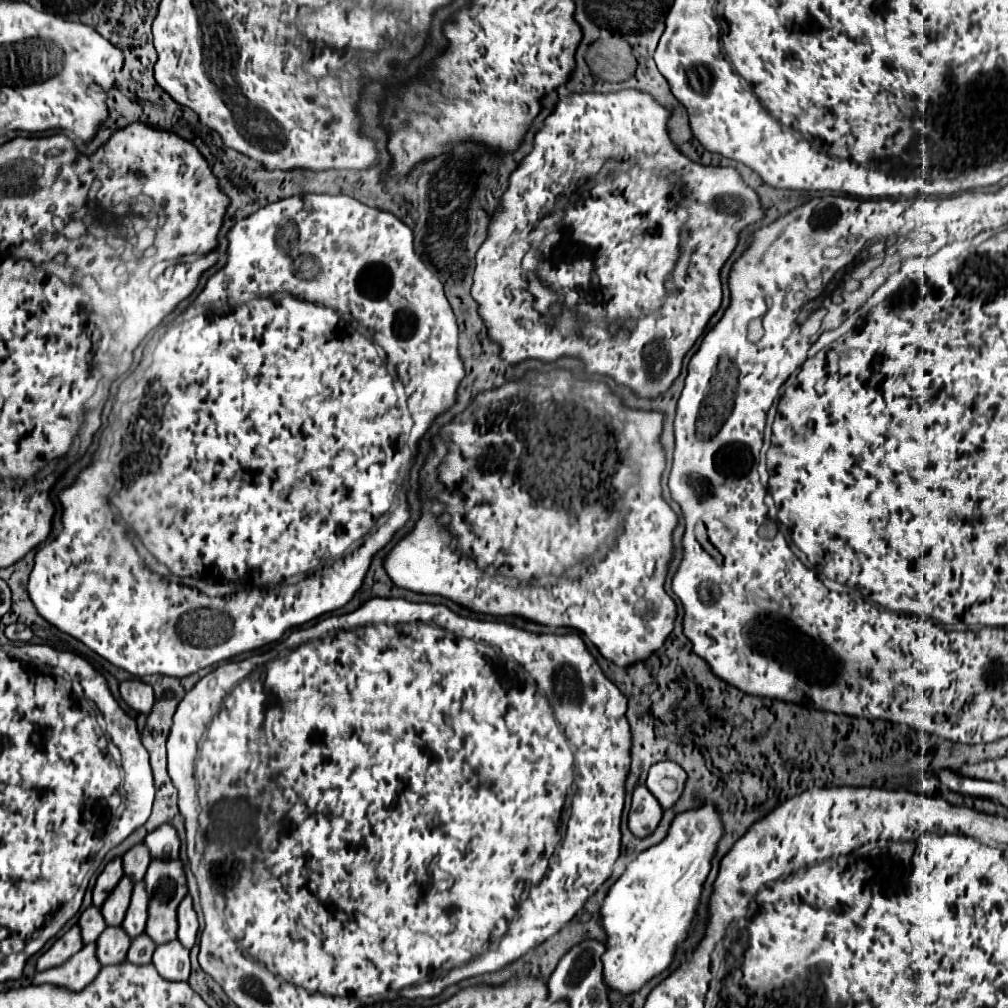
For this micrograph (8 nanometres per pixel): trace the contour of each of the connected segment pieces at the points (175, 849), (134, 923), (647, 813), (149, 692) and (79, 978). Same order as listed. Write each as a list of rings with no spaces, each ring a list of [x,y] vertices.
[[[161,825],[157,831],[149,833],[143,841],[149,847],[149,853],[153,859],[177,859],[179,857],[179,837],[177,831],[171,825]]]
[[[135,883],[133,887],[133,897],[131,897],[131,905],[129,911],[125,915],[123,921],[123,929],[125,933],[135,939],[145,931],[145,921],[147,921],[147,893],[145,893],[145,883]]]
[[[637,785],[633,791],[633,803],[629,811],[629,829],[635,837],[647,837],[655,831],[663,815],[661,805],[653,799],[645,785]]]
[[[129,679],[129,681],[123,681],[119,685],[119,691],[121,691],[121,699],[131,707],[135,709],[137,713],[149,713],[151,707],[153,707],[153,689],[151,685],[139,681],[139,679]]]
[[[95,943],[83,945],[83,949],[73,955],[73,959],[65,961],[57,969],[47,969],[41,971],[33,977],[33,985],[55,985],[55,987],[65,987],[69,991],[83,991],[93,979],[99,975],[101,965],[97,963],[95,957]]]

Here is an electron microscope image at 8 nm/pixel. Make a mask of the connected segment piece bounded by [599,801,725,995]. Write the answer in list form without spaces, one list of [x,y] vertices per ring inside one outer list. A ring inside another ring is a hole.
[[[711,801],[677,813],[667,835],[657,845],[641,851],[613,883],[599,911],[607,935],[603,981],[609,989],[633,995],[673,963],[677,947],[691,935],[701,889],[711,873],[711,861],[723,833],[721,811]]]

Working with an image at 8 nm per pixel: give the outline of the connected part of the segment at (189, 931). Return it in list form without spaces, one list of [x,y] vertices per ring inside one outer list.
[[[187,895],[179,909],[177,909],[177,921],[179,921],[179,931],[177,931],[177,939],[181,941],[181,945],[185,949],[191,949],[195,945],[195,939],[197,939],[197,929],[199,929],[199,923],[197,923],[197,913],[193,911],[193,903],[191,903],[191,897]]]

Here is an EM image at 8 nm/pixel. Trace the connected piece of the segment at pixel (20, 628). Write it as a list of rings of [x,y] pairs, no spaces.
[[[13,623],[13,625],[5,627],[5,637],[9,641],[23,641],[23,643],[27,643],[27,641],[33,639],[33,631],[27,625],[23,625],[23,623]]]

